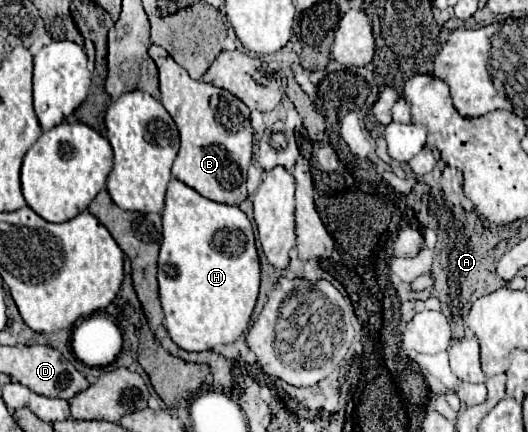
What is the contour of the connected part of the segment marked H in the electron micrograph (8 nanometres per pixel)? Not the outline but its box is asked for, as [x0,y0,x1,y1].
[158,178,259,352]

